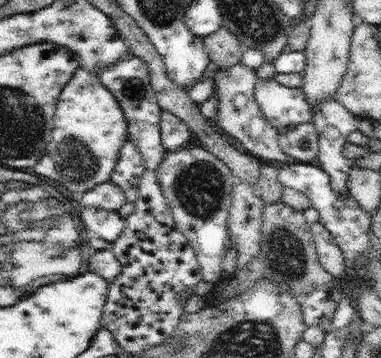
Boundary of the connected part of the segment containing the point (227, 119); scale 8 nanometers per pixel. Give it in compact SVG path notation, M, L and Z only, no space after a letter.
M238 64L234 68L219 70L211 77L213 78L213 95L219 99L219 112L215 117L216 128L223 134L235 139L237 146L251 154L260 161L273 161L288 165L296 163L290 155L283 153L281 146L278 145L278 135L275 128L265 120L265 116L257 102L255 102L255 83L257 83L256 69L249 69Z

